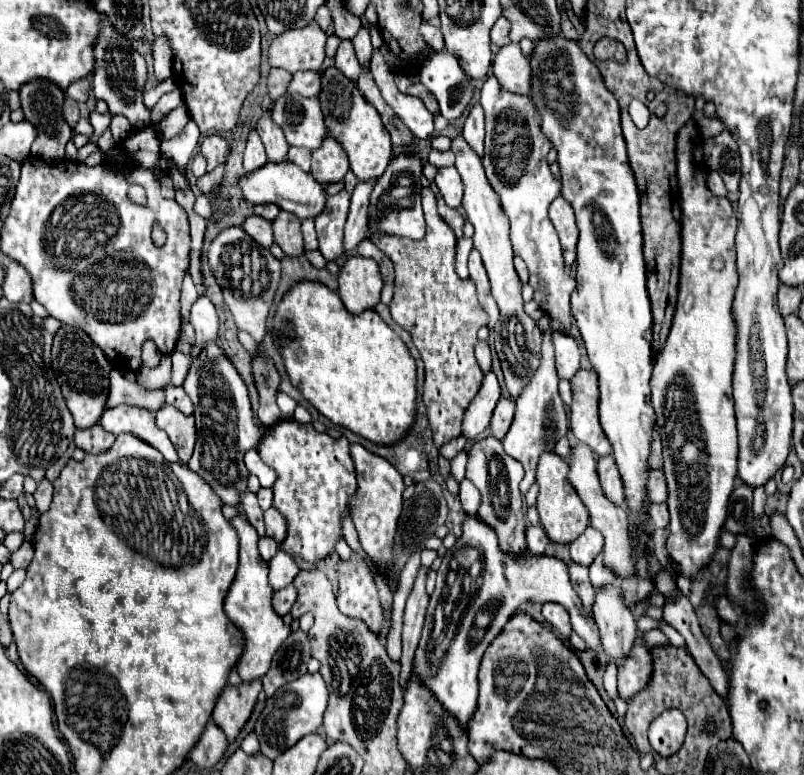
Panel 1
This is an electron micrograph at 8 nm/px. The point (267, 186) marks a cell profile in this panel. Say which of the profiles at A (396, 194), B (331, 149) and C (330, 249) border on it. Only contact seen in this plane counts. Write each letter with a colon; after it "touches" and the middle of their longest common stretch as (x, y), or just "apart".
A: apart
B: touches (315, 179)
C: touches (323, 207)

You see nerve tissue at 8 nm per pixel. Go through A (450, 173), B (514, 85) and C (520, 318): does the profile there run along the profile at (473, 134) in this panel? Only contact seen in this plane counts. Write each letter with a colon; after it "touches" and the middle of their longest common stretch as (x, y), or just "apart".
A: apart
B: apart
C: touches (469, 145)

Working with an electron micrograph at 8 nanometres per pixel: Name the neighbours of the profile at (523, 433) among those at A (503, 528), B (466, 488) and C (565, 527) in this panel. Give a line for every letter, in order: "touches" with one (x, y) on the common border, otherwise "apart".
A: touches (515, 460)
B: apart
C: touches (538, 462)

